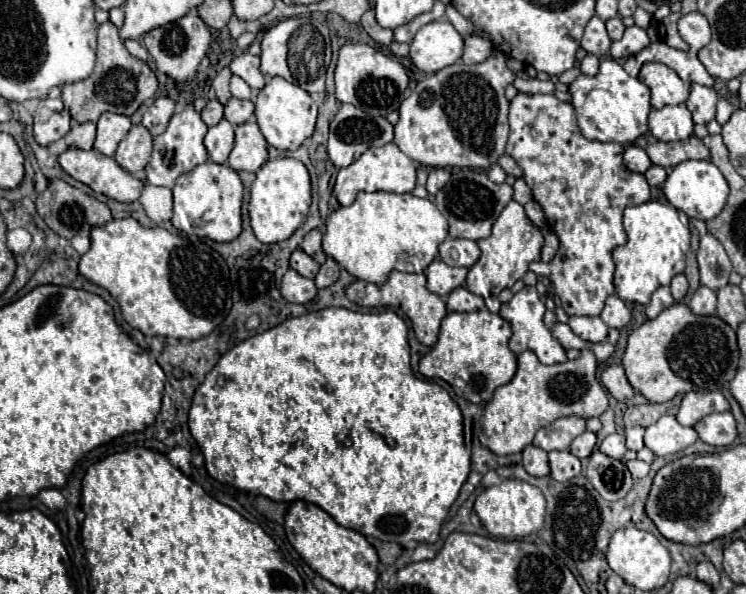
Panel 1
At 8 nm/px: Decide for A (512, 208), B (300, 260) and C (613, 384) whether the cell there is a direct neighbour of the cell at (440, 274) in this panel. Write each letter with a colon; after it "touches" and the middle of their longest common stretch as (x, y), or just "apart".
A: touches (466, 277)
B: apart
C: apart

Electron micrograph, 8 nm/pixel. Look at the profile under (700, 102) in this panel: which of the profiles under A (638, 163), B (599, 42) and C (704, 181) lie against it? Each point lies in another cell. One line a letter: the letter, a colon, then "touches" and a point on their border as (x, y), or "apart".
A: apart
B: apart
C: apart

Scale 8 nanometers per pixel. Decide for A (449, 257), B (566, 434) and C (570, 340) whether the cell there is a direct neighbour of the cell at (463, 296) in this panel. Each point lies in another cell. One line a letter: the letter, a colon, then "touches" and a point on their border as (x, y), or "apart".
A: apart
B: apart
C: apart

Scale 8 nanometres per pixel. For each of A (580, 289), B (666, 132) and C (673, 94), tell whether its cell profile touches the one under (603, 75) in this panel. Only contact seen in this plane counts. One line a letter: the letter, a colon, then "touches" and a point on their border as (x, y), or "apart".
A: touches (586, 137)
B: touches (647, 120)
C: touches (648, 89)

